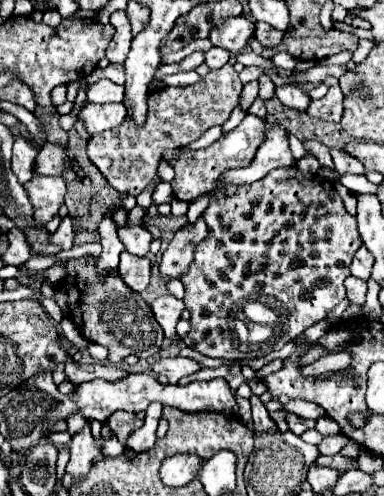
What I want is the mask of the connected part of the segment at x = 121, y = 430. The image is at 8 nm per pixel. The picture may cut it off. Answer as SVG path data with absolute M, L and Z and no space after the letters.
M113 413L107 419L107 427L117 435L117 439L125 445L127 437L133 429L139 429L143 425L143 421L135 415L135 413Z

